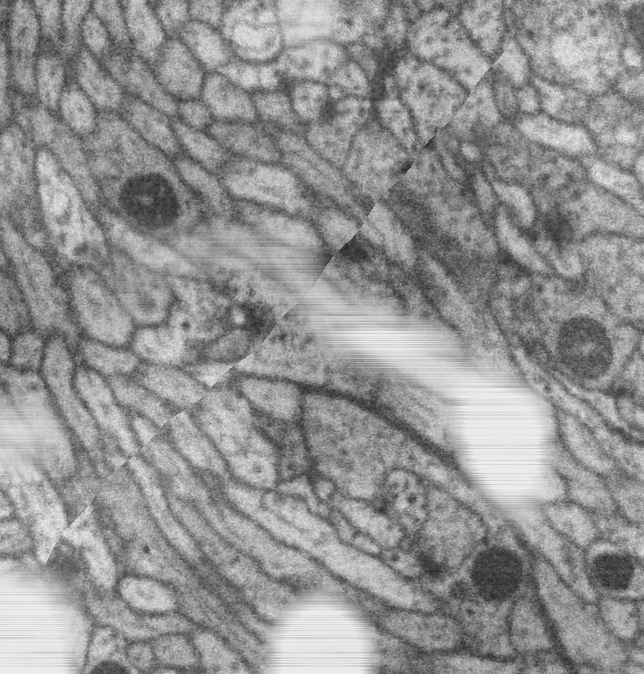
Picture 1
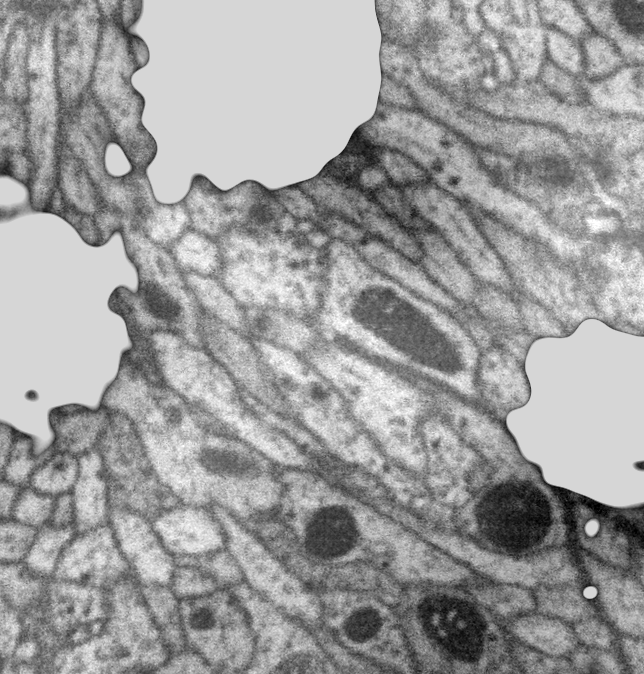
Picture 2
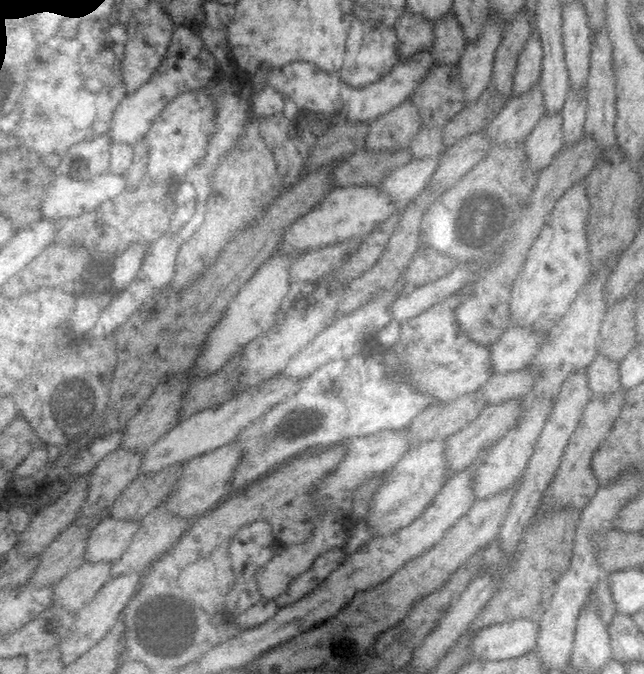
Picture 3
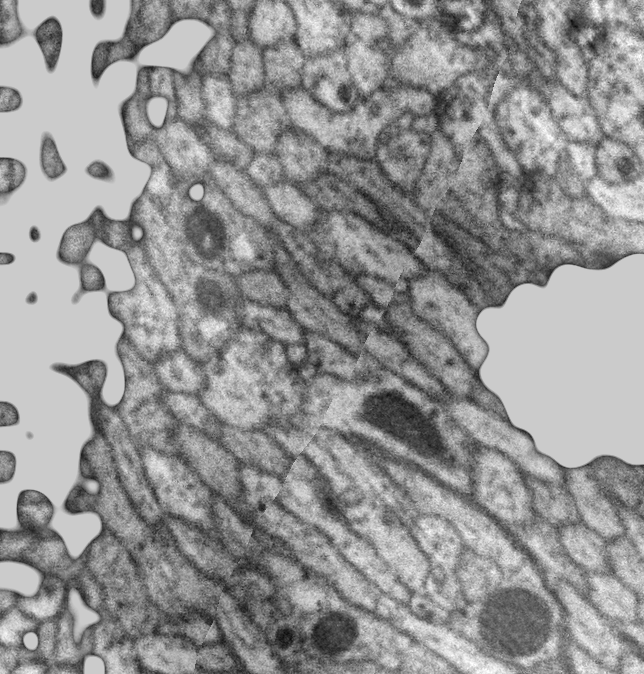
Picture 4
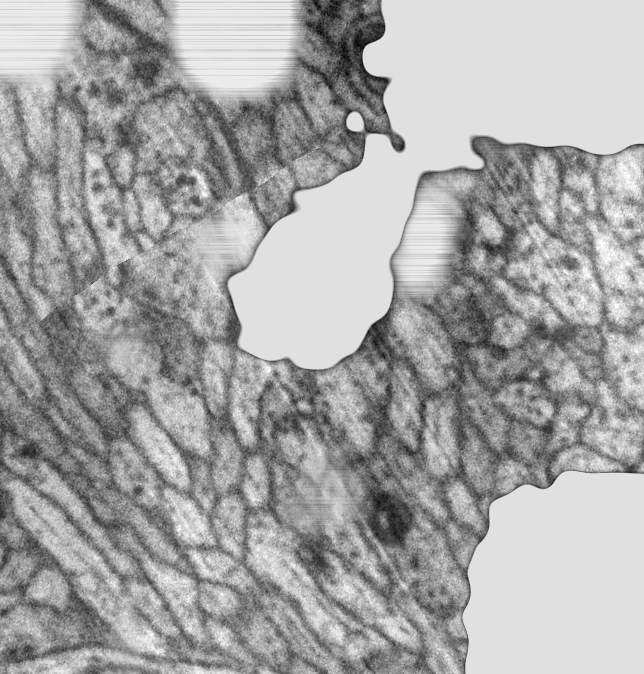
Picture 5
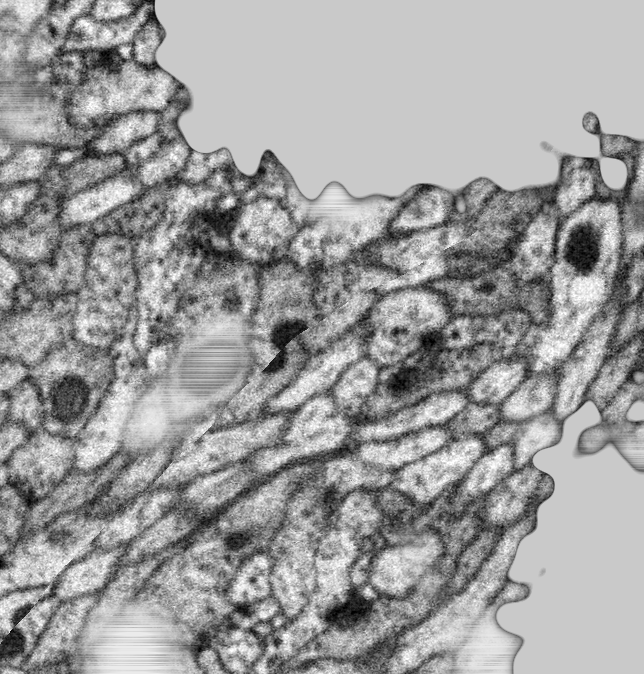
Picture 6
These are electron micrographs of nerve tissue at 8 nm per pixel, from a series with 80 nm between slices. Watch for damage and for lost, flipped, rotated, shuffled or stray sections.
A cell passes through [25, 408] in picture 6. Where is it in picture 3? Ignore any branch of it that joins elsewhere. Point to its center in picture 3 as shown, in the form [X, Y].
[10, 449]

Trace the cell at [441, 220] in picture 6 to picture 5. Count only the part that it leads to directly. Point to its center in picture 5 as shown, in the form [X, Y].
[439, 438]

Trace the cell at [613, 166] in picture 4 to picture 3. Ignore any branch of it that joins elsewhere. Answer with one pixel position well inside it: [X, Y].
[89, 159]

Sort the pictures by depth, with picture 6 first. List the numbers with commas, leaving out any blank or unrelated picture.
6, 5, 1, 3, 4, 2

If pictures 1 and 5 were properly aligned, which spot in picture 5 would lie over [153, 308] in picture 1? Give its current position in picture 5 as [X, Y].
[286, 485]

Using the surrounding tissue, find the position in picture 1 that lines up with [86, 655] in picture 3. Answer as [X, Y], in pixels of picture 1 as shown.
[577, 602]

